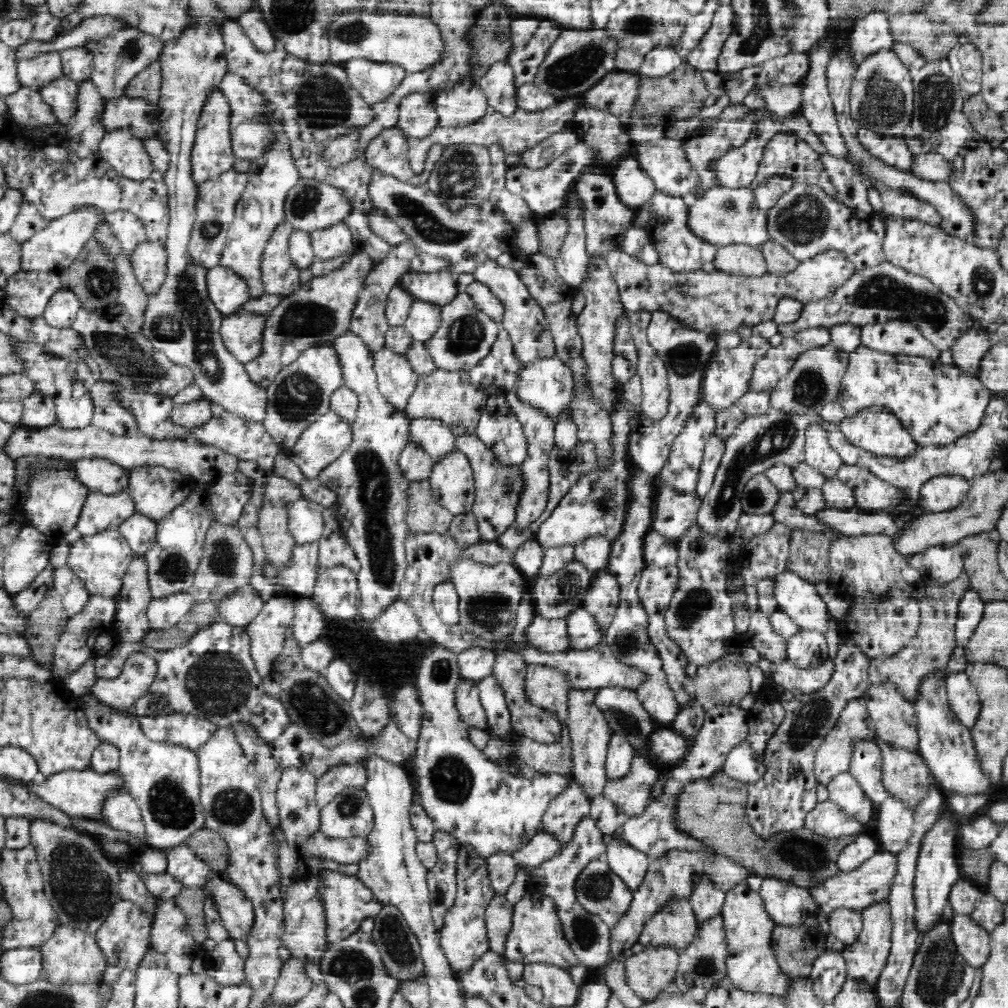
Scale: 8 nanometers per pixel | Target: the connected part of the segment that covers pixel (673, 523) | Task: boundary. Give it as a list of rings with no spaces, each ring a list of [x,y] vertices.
[[[657,486],[654,530],[668,540],[678,542],[692,526],[695,526],[700,505],[701,499],[695,493],[680,494],[669,488]]]

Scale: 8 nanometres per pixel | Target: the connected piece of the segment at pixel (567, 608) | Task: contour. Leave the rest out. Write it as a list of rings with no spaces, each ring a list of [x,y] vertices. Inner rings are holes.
[[[574,557],[558,572],[538,579],[530,590],[536,614],[547,619],[564,619],[583,608],[586,592],[596,576],[596,571]]]

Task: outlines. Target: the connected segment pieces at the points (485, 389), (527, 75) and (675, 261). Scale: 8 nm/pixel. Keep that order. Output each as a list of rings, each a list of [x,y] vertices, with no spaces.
[[[502,328],[498,332],[496,342],[492,344],[490,353],[466,374],[471,384],[486,396],[502,397],[514,386],[516,372],[521,366],[510,334]]]
[[[543,18],[540,20],[540,28],[525,45],[512,44],[505,60],[513,70],[514,88],[532,84],[545,50],[562,34],[563,29],[555,20]]]
[[[658,191],[644,204],[645,213],[648,215],[645,229],[650,233],[657,253],[659,264],[665,266],[672,273],[686,274],[701,270],[705,262],[713,262],[716,248],[709,244],[703,244],[691,236],[685,228],[685,210],[687,200],[666,196]]]

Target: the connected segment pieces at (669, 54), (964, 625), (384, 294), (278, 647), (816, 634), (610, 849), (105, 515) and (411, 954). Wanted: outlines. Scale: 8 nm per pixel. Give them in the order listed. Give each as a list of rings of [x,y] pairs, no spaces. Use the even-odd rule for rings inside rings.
[[[657,47],[644,56],[638,75],[662,78],[683,64],[683,58],[674,47]]]
[[[972,588],[962,591],[957,606],[958,621],[957,628],[958,641],[963,646],[969,634],[982,618],[983,608],[985,605],[983,598]]]
[[[406,240],[402,244],[391,246],[384,260],[375,263],[368,271],[368,274],[362,281],[358,291],[358,299],[352,314],[350,316],[350,328],[359,337],[366,342],[371,350],[382,348],[385,345],[385,334],[389,328],[388,317],[385,309],[389,293],[394,285],[398,285],[404,273],[407,272],[430,272],[436,269],[444,268],[445,264],[441,260],[435,260],[429,254],[424,254],[418,250],[410,241]]]
[[[275,593],[247,626],[252,641],[252,658],[260,675],[270,674],[276,658],[282,654],[296,618],[296,602],[300,599],[302,597],[296,595],[280,598]]]
[[[810,628],[798,630],[785,640],[787,660],[796,668],[811,669],[829,660],[824,631]]]
[[[617,829],[606,838],[607,855],[605,860],[610,864],[614,873],[622,877],[632,889],[646,876],[652,860],[645,853],[637,850],[621,829]]]
[[[88,490],[75,522],[81,536],[92,536],[103,530],[116,530],[135,510],[127,493],[107,495]]]
[[[381,906],[382,910],[373,917],[372,938],[378,947],[382,964],[388,976],[397,981],[407,981],[423,975],[421,948],[415,934],[411,932],[406,920],[398,913],[395,906]]]

